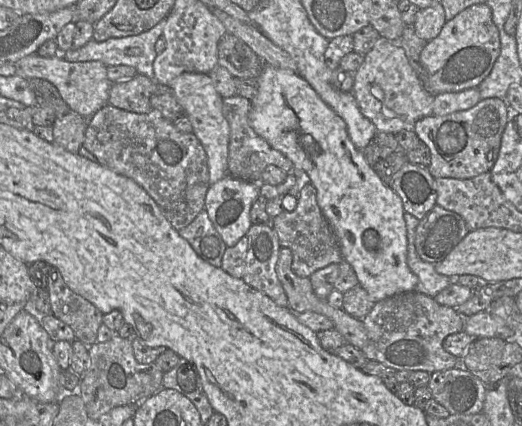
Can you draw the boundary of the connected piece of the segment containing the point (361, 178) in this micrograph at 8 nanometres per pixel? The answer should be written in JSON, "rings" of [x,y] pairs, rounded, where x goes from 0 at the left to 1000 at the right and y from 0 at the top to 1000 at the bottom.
{"rings":[[[508,153],[492,183],[494,211],[481,235],[477,289],[492,317],[582,399],[607,446],[609,481],[651,575],[655,603],[678,629],[688,669],[716,709],[795,683],[801,650],[780,620],[780,540],[766,460],[732,427],[692,352],[670,329],[661,284],[644,268],[569,171]]]}

